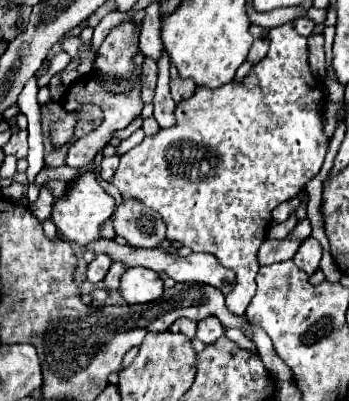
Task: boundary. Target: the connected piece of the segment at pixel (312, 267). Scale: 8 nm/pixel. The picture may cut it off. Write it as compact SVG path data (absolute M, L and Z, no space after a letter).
M308 238L302 242L300 250L296 252L296 256L292 260L300 270L304 270L308 276L312 276L320 266L320 258L322 258L320 242L316 238Z

